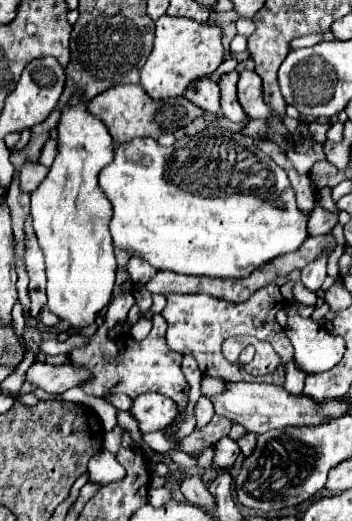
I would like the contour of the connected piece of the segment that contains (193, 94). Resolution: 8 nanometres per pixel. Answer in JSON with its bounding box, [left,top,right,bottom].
[185,79,221,113]

